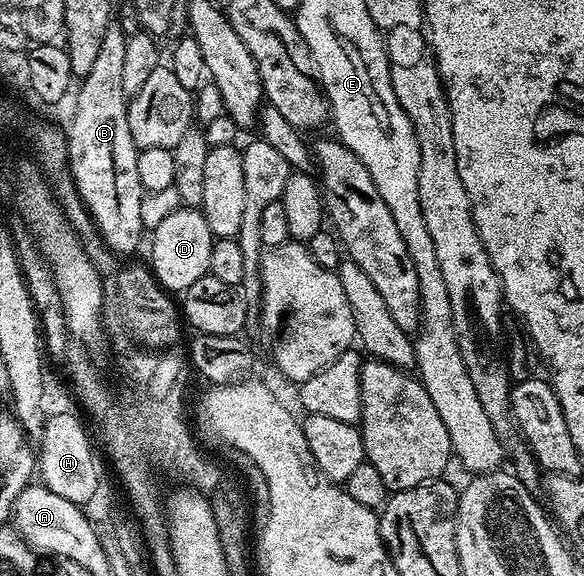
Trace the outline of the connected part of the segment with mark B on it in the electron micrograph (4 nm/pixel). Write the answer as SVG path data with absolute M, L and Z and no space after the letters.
M112 16L105 28L105 35L101 40L96 61L93 62L89 74L82 77L81 86L74 93L74 96L76 95L75 108L71 124L67 126L68 160L78 193L98 235L101 234L109 249L119 254L133 253L138 248L142 236L145 236L145 229L141 222L141 202L145 193L137 169L137 158L140 151L130 133L127 112L128 97L122 89L122 69L127 39L119 18Z

